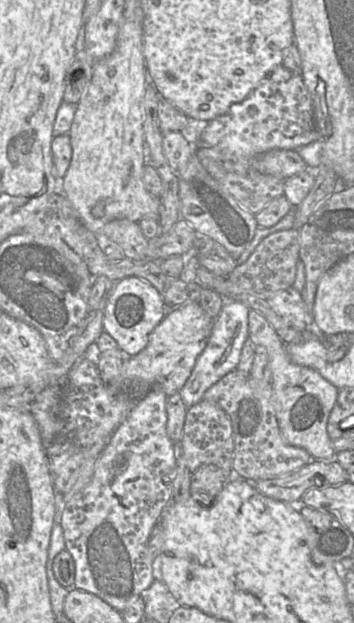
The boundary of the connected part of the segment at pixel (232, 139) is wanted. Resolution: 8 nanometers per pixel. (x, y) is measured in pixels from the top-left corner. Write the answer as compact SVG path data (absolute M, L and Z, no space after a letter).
M278 65L243 101L232 104L223 115L202 125L199 148L218 149L233 162L235 172L246 175L250 169L251 160L256 155L273 149L295 150L316 140L319 140L319 133L314 122L312 99L302 75L286 69L283 65Z

